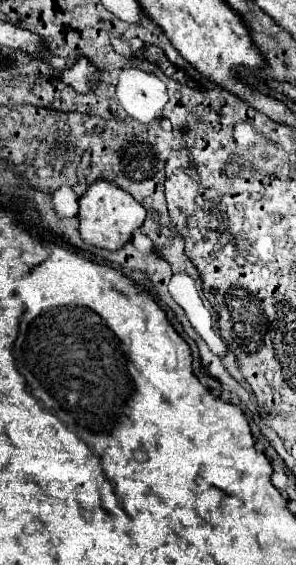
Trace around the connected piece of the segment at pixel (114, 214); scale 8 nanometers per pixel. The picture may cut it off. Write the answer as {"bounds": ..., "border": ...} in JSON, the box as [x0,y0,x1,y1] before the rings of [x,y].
{"bounds":[78,180,146,250],"border":[[[96,180],[80,196],[78,218],[80,218],[80,234],[86,244],[92,244],[98,248],[108,248],[108,250],[118,250],[132,238],[134,230],[144,224],[146,210],[140,202],[136,202],[132,198],[130,192],[126,192],[118,184],[106,182],[106,180]]]}

